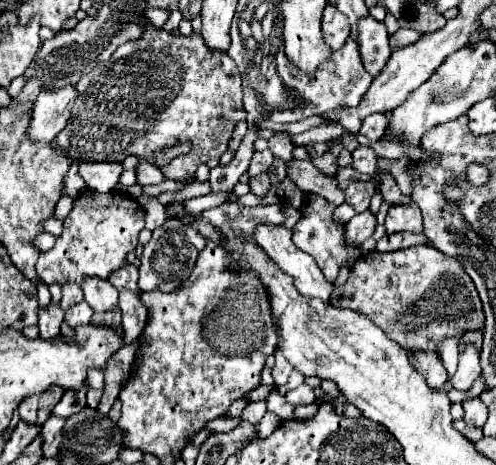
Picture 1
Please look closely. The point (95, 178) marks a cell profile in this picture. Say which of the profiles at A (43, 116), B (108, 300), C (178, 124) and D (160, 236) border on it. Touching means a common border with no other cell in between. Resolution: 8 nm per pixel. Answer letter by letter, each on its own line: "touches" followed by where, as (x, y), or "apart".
A: apart
B: apart
C: touches (99, 161)
D: apart

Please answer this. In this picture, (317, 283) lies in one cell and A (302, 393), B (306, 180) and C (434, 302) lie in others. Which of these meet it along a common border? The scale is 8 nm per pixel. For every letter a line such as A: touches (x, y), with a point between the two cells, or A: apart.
A: apart
B: apart
C: touches (330, 294)

